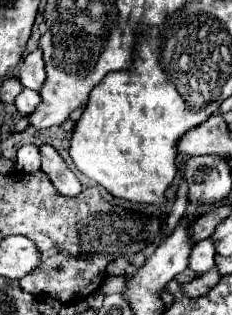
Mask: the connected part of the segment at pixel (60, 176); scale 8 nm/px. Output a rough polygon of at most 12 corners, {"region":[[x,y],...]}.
{"region":[[40,145],[42,171],[58,193],[78,195],[82,183],[52,145]]}

